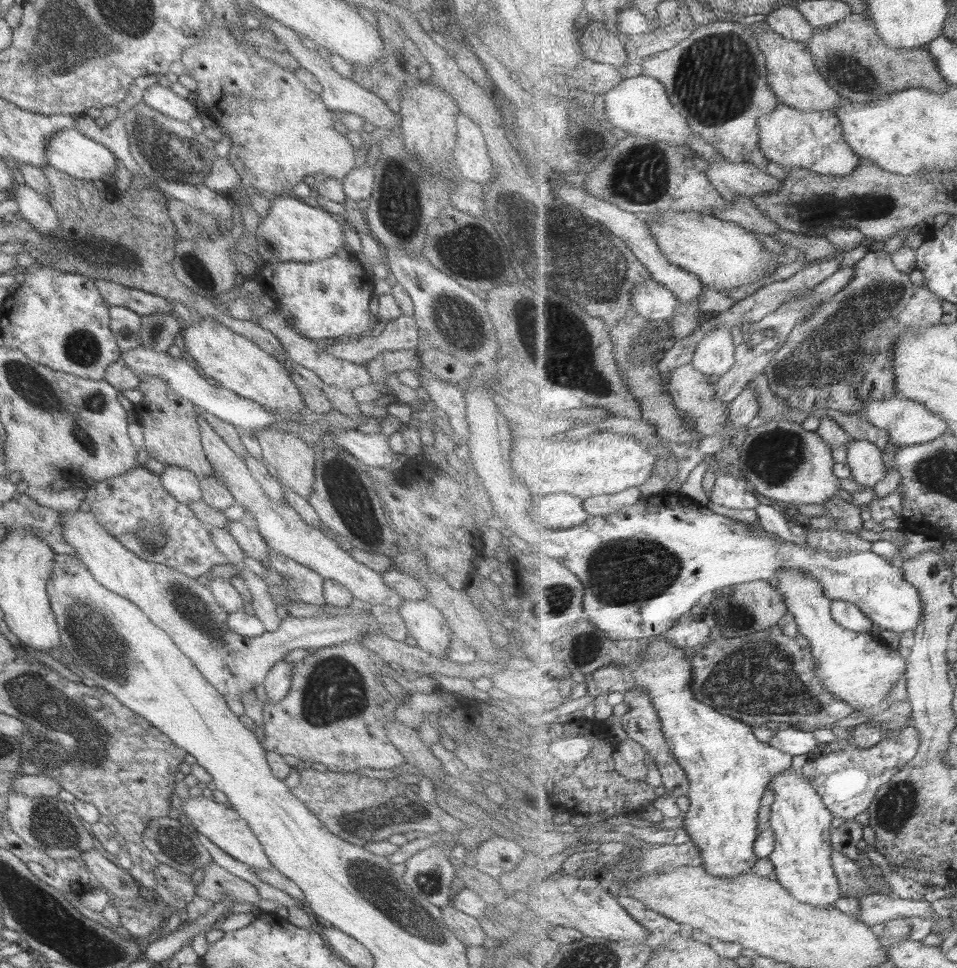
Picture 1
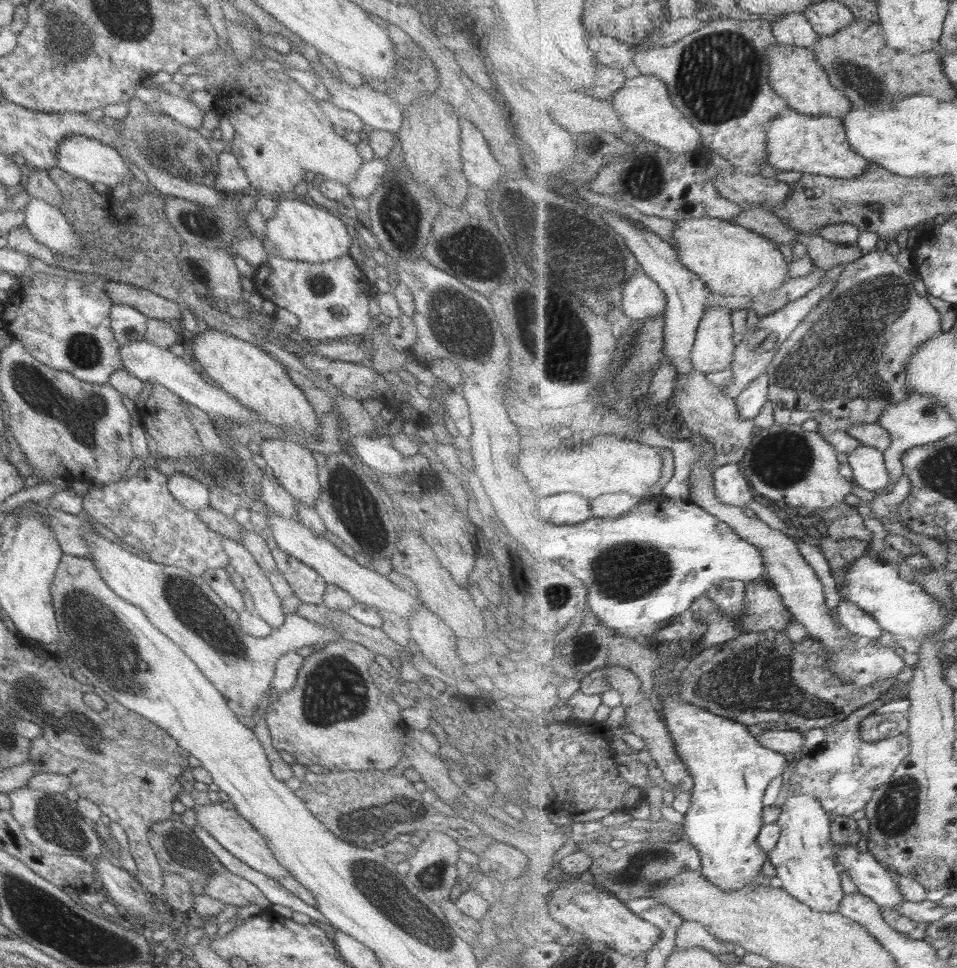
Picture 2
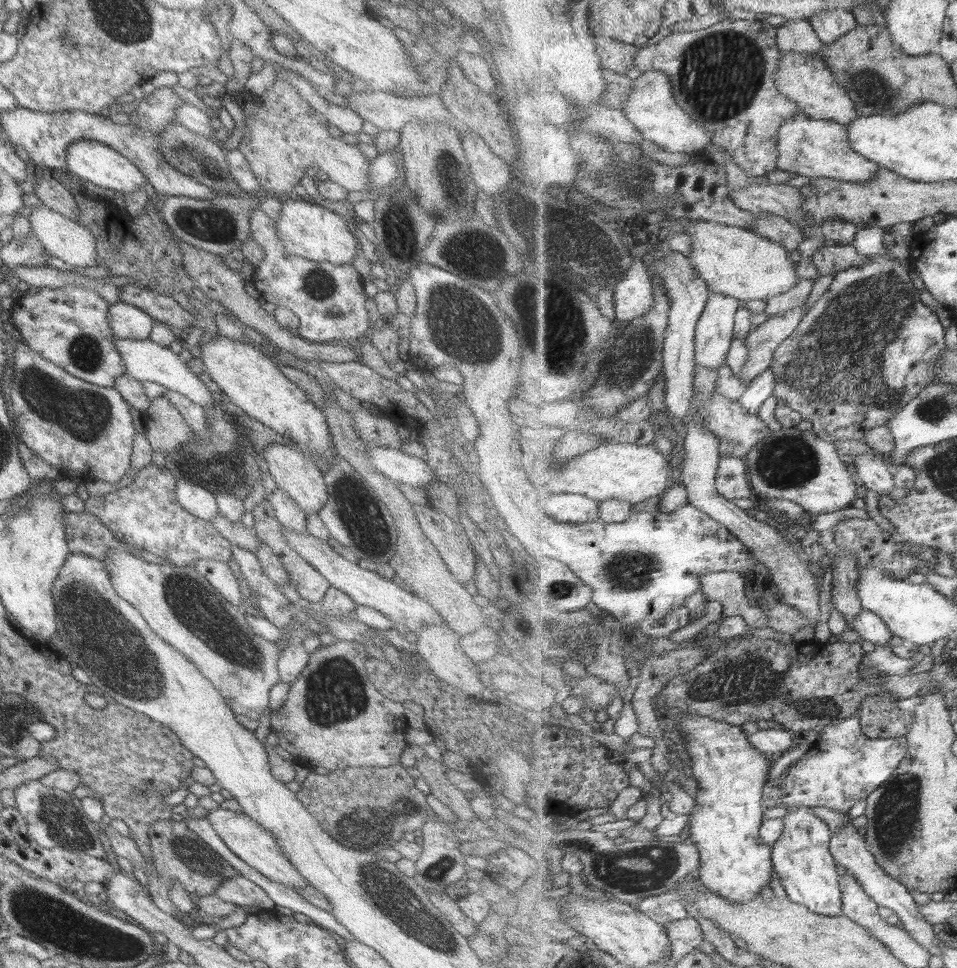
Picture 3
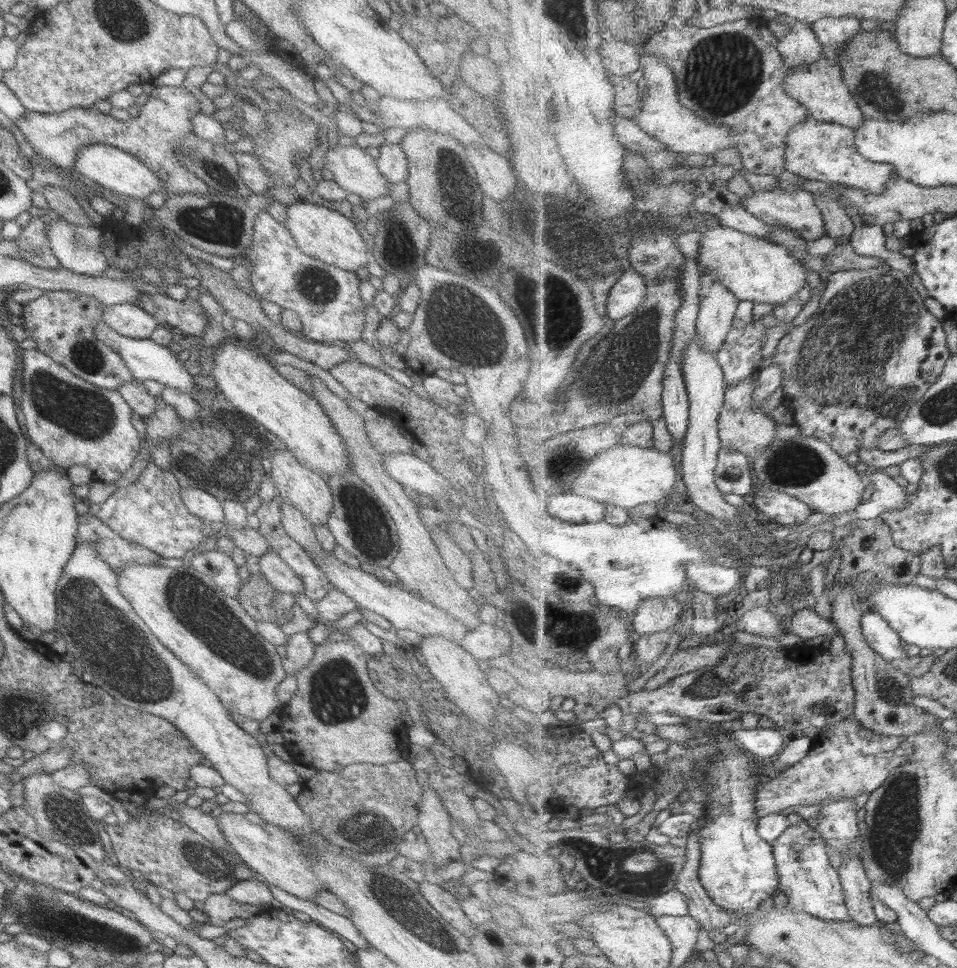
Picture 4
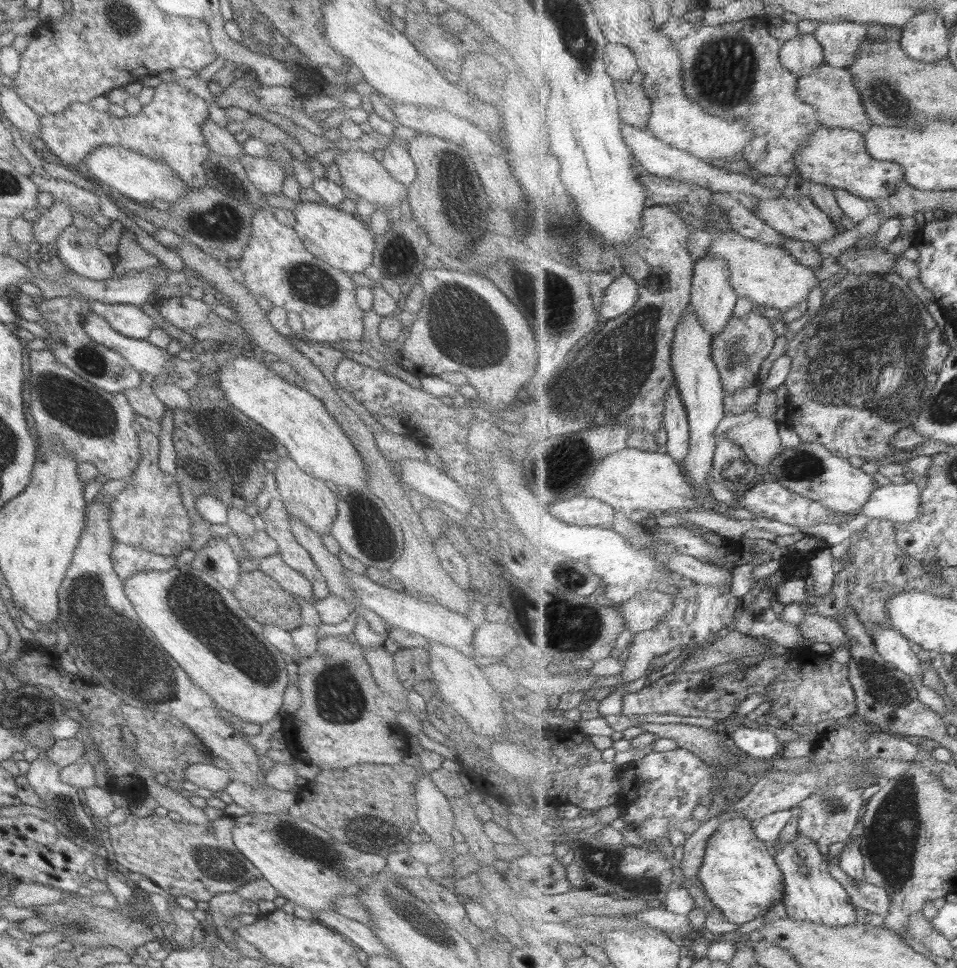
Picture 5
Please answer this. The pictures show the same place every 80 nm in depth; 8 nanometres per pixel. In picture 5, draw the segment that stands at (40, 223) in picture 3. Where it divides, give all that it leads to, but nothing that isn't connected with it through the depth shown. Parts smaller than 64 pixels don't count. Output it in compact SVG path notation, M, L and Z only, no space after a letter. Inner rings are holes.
M66 226L53 242L52 251L71 272L93 281L113 276L108 255L97 246L96 235L88 230Z

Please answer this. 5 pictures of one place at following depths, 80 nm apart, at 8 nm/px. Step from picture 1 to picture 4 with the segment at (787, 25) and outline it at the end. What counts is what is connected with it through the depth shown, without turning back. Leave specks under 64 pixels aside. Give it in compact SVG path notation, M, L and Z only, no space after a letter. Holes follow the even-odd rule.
M797 21L779 40L779 51L788 69L811 64L823 58L824 47L817 39L811 25Z

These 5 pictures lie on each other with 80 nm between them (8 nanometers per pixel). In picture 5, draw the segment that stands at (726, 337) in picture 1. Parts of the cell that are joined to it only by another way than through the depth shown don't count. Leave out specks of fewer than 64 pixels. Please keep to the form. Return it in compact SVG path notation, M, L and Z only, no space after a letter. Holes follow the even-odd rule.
M709 252L696 261L694 268L690 304L692 304L701 322L712 332L713 336L720 333L727 326L730 318L733 317L733 308L735 308L737 298L739 298L732 282L729 282L729 277L731 277L729 268L729 263L725 259Z

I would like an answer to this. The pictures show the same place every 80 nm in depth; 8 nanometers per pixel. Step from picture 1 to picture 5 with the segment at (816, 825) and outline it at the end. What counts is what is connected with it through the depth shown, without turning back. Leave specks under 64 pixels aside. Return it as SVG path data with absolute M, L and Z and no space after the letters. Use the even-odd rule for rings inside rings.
M802 832L795 835L795 839L790 842L781 841L778 850L775 850L774 857L780 869L784 872L785 894L783 904L788 916L793 920L810 920L825 926L847 926L859 922L856 906L850 901L850 894L845 887L837 882L836 878L828 871L828 857L824 849L818 842L811 840Z

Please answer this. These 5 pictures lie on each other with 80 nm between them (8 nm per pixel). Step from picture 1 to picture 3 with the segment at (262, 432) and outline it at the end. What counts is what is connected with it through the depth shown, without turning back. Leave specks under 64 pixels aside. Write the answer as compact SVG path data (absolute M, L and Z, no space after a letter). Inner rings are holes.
M271 444L265 450L261 450L261 456L265 459L269 476L273 478L275 487L295 503L304 515L316 515L319 509L327 503L327 491L323 482L322 473L316 468L311 459L299 454L294 444Z

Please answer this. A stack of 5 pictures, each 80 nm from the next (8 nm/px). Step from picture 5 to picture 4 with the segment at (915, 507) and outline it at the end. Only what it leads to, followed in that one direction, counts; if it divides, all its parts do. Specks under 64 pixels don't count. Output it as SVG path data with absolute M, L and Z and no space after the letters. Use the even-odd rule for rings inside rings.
M868 468L863 474L874 488L870 499L862 503L854 513L837 514L833 521L835 526L846 526L857 520L879 519L884 512L905 509L909 494L901 484L875 468Z

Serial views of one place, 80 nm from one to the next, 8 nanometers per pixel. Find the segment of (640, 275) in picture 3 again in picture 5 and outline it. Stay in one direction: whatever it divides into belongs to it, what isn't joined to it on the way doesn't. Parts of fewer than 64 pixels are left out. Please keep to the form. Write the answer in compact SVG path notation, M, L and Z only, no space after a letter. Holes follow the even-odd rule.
M624 273L605 289L599 311L607 320L617 318L635 306L638 296L637 281Z

